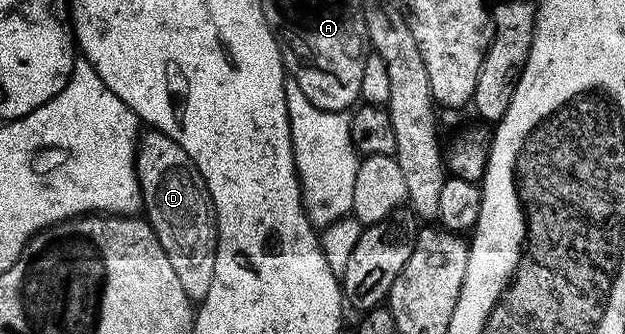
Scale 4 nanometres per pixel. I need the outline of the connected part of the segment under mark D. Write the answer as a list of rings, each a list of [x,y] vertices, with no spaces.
[[[145,130],[136,141],[135,175],[141,187],[145,218],[170,259],[189,300],[199,304],[214,280],[218,246],[217,216],[209,193],[205,191],[189,155],[175,141],[156,130]]]

